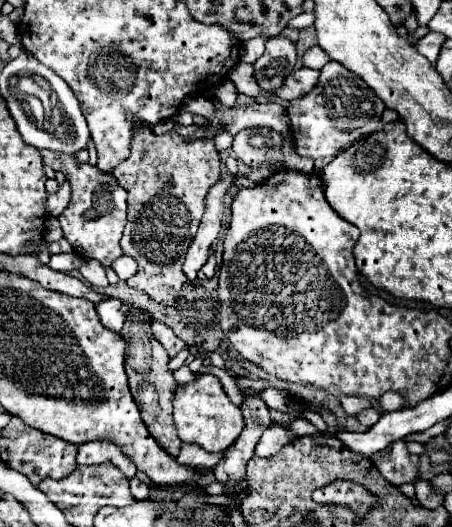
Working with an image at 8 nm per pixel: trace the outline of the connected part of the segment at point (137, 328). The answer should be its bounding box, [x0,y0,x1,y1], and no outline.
[122,305,182,457]

